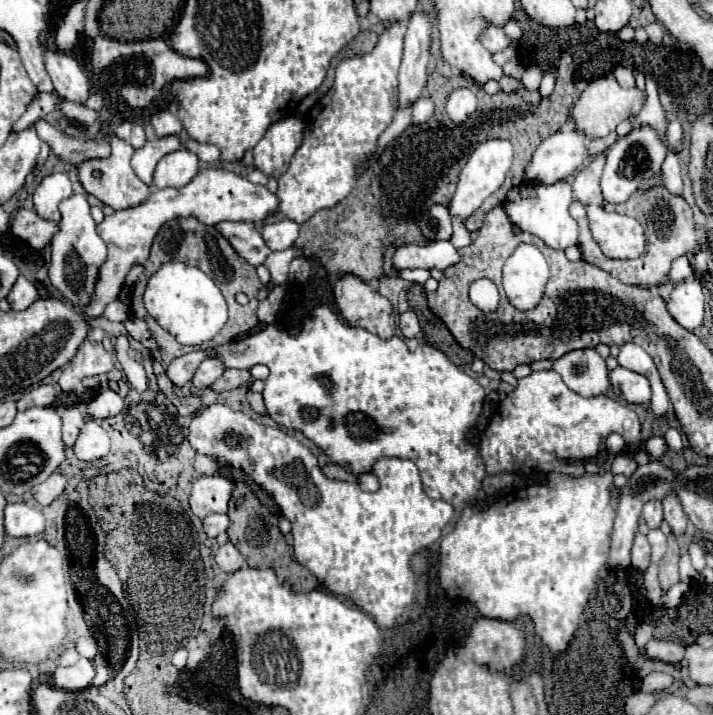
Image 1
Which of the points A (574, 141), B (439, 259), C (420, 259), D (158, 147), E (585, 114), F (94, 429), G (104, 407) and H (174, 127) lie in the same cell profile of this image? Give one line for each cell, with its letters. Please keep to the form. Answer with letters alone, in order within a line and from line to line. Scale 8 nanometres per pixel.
A
B C
D
E
F
G
H

